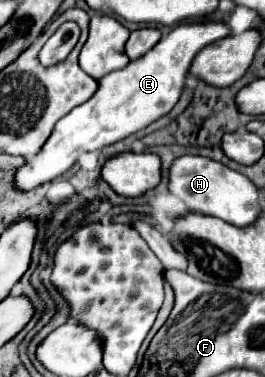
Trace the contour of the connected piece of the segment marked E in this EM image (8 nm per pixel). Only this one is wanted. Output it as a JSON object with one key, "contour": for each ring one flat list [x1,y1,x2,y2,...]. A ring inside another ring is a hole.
{"contour":[[224,22,180,24,166,38,162,38,158,46,150,50,150,54,144,54,138,62,130,62,126,68,102,78,96,94,60,118,42,150,34,158,28,158,26,166,16,172,16,186,20,190,32,190,44,182,50,182,64,174,82,152,102,150,104,146,124,140,126,136,166,116,184,90,186,72,190,70,198,50,228,34,230,30]]}

